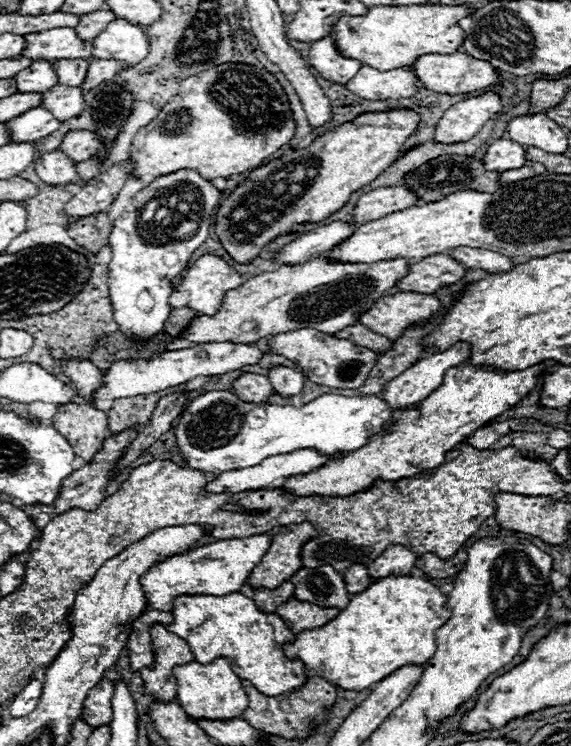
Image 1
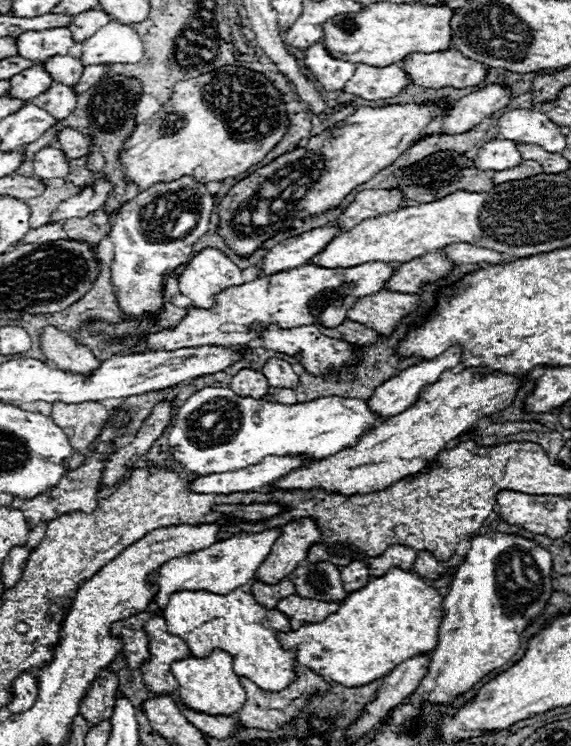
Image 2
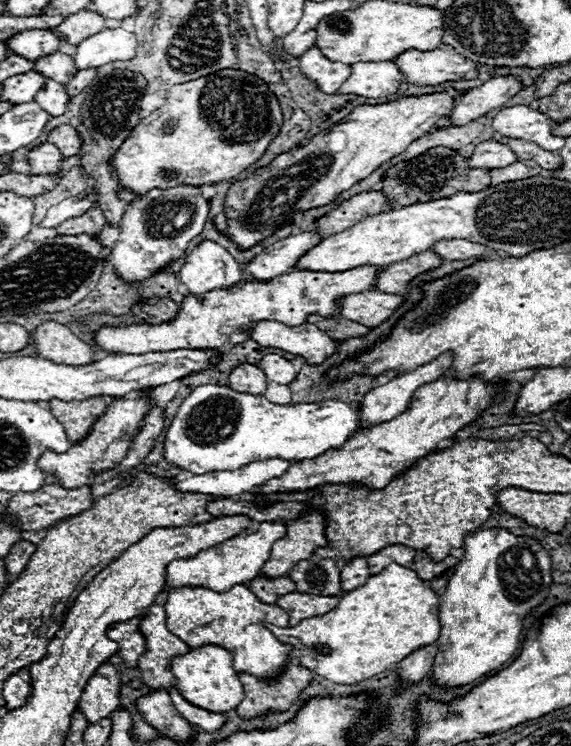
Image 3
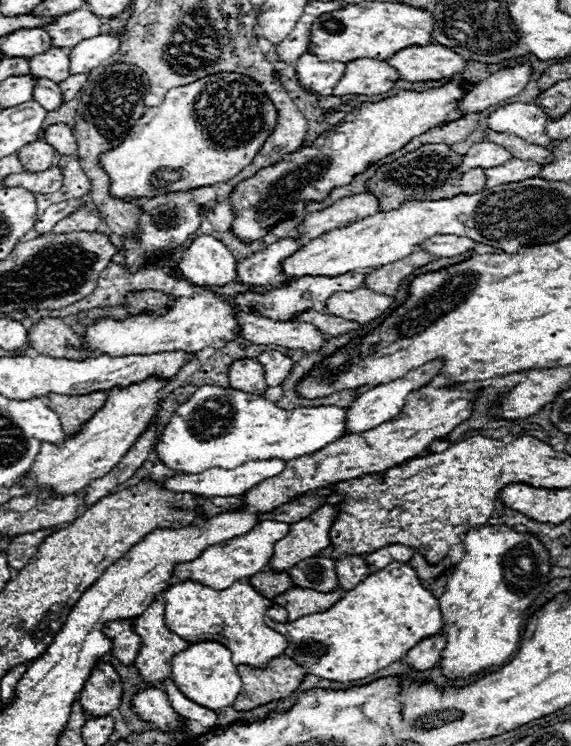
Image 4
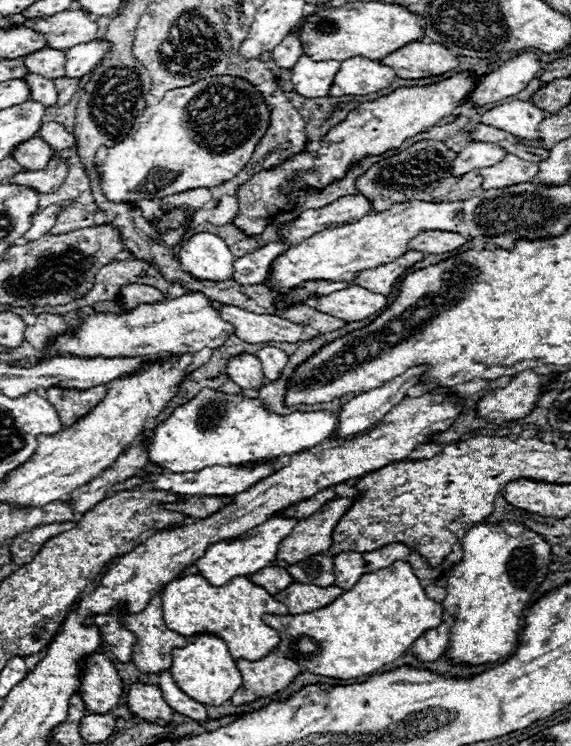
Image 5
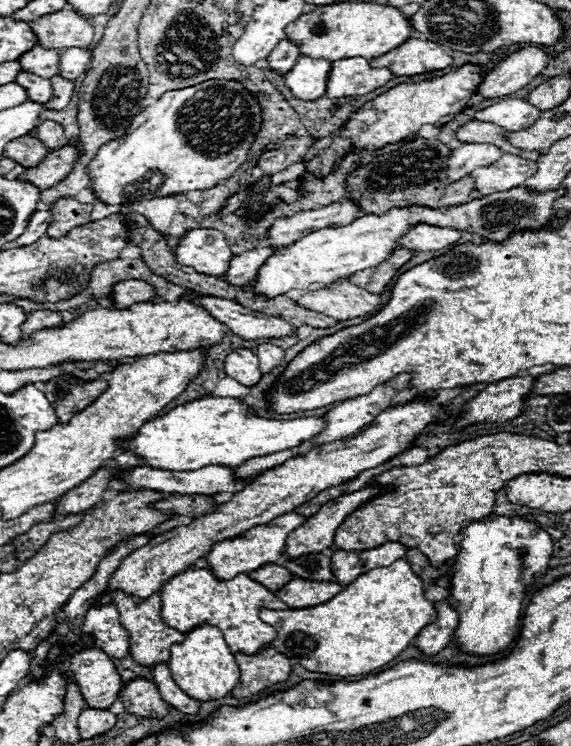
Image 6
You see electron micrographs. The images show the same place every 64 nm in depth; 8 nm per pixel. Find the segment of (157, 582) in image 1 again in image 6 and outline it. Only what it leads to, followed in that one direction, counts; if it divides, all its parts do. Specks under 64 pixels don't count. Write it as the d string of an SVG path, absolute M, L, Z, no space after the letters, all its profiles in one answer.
M290 512L290 514L284 514L284 516L278 516L274 518L272 522L268 524L260 524L260 526L254 526L252 530L232 538L232 540L224 540L224 542L218 542L212 546L212 550L206 554L206 562L208 562L208 570L212 570L214 576L218 576L218 580L230 580L232 576L244 572L252 572L256 568L262 568L264 564L272 564L276 560L280 560L280 552L284 550L284 542L288 538L288 534L292 530L296 530L300 524L304 524L306 518L304 516L298 516L296 512Z

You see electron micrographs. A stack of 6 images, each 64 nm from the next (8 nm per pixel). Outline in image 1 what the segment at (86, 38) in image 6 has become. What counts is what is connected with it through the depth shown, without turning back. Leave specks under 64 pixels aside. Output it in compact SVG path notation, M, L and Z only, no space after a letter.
M100 10L100 12L90 12L84 14L80 24L76 26L76 34L82 40L94 40L100 32L104 32L104 28L114 22L118 16L114 16L110 10Z

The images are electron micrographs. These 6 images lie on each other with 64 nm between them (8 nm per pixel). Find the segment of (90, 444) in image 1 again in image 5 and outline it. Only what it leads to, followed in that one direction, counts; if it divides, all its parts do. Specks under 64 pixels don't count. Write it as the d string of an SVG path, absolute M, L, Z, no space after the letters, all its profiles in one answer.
M96 386L96 388L84 390L84 392L68 392L68 390L62 390L62 388L48 388L48 392L46 392L46 398L56 408L64 428L74 426L104 396L106 396L104 386Z

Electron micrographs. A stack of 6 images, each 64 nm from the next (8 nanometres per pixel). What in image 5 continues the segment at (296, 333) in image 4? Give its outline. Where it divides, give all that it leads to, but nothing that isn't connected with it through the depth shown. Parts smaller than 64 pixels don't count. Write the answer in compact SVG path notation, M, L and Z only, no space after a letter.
M214 302L214 306L222 312L222 316L234 324L234 334L250 344L262 344L262 342L288 342L298 344L304 334L304 324L288 322L280 316L270 314L254 314L248 310L242 310L238 306L224 306L220 302Z

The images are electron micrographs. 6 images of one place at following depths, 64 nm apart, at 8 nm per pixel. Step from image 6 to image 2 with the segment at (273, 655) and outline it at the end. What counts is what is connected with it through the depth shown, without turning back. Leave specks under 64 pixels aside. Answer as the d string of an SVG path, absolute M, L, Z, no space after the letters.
M300 670L298 680L282 692L264 692L250 678L244 678L244 676L240 678L240 684L244 686L248 700L246 700L244 708L238 714L238 720L248 728L260 728L260 730L278 730L278 728L282 728L284 724L292 722L302 712L302 708L306 708L310 696L324 694L324 692L330 690L330 684L312 670Z

